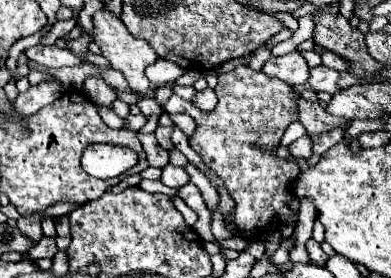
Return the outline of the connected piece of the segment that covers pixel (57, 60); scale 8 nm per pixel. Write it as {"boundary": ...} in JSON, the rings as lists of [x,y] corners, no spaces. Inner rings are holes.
{"boundary":[[[37,45],[37,47],[29,47],[25,51],[25,55],[31,61],[37,61],[45,67],[75,67],[81,61],[69,53],[67,49],[59,49],[57,45]]]}

